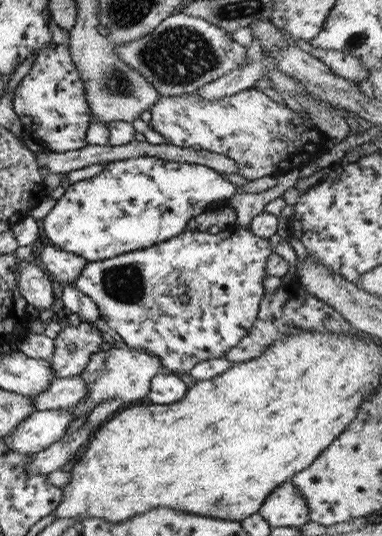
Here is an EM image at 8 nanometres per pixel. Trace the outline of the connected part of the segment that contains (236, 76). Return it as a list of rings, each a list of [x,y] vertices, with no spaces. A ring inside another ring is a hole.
[[[252,37],[251,43],[245,47],[246,57],[244,64],[240,64],[231,72],[215,78],[215,81],[201,86],[193,94],[202,100],[217,100],[229,97],[246,89],[251,89],[254,83],[269,69],[275,69],[272,56],[262,50],[260,42]]]

